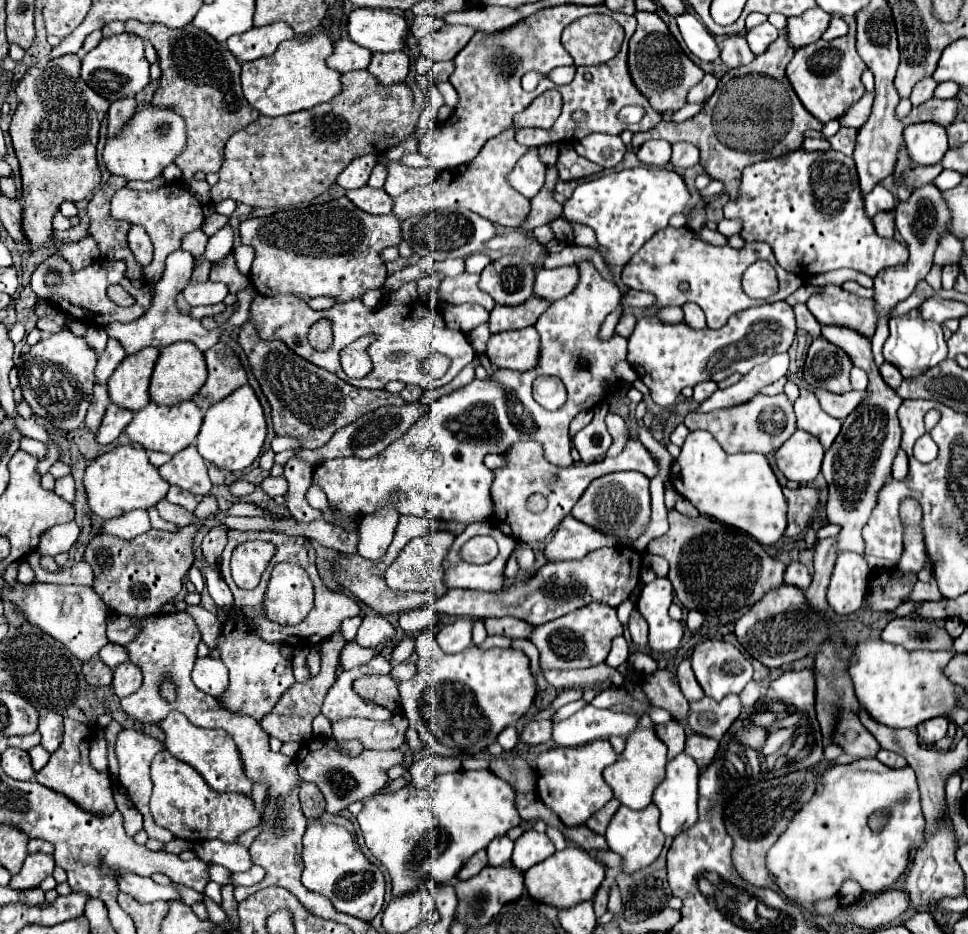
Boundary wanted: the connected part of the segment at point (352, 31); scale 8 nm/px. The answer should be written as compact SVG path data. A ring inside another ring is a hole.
M356 8L348 16L348 36L370 52L402 50L406 20L390 10Z

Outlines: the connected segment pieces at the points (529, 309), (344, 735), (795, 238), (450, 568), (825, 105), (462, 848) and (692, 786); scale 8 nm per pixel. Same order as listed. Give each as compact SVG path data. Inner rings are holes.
M530 298L520 306L494 306L488 318L488 326L492 334L506 332L506 330L520 330L526 326L534 326L538 316L548 308L550 302L542 298Z
M394 712L390 720L376 722L364 718L344 718L332 724L334 738L350 740L358 738L366 748L372 750L396 750L404 744L404 734L408 730L408 720L404 714Z
M796 150L744 168L740 194L728 200L724 216L744 220L742 238L748 242L768 242L778 264L800 276L852 268L874 278L880 270L908 260L904 244L876 234L872 218L864 214L854 160L834 150Z
M488 522L468 524L466 530L464 530L460 536L456 536L456 540L454 540L454 544L452 544L452 550L448 550L448 558L444 558L444 584L446 584L446 588L472 588L472 590L488 590L488 592L498 592L498 590L502 590L502 586L504 586L504 566L506 566L508 556L510 556L512 550L514 550L514 546L516 546L516 540L514 540L514 538L508 538L506 534L502 534L498 528L490 526ZM480 534L488 534L488 536L492 536L492 538L498 542L498 548L500 548L498 556L496 556L492 562L482 564L482 566L468 564L468 562L460 560L460 556L458 556L460 546L462 546L466 540L470 540L470 538L474 538L474 536L480 536Z
M842 36L836 40L818 40L814 44L808 44L800 50L796 50L792 62L786 68L786 76L798 94L804 108L822 124L830 120L842 118L854 102L858 102L864 94L864 84L860 80L866 64L856 52L856 38L854 36Z
M458 770L438 774L428 790L418 790L410 784L396 792L380 790L376 796L364 802L356 820L360 824L366 846L390 872L394 896L422 888L424 878L428 876L434 876L438 882L454 882L456 872L472 854L486 848L490 840L504 836L510 828L522 822L516 810L516 792L506 780L494 776L490 770Z
M682 752L674 760L668 762L666 778L654 790L652 802L660 810L660 830L662 830L664 836L672 836L674 838L674 836L678 836L684 830L694 826L694 822L698 820L698 812L696 812L696 802L698 802L698 766L696 766L692 756Z

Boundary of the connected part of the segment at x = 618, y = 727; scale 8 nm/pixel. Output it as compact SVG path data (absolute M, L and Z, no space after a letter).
M592 704L578 710L566 720L552 722L552 740L558 746L584 746L588 742L622 736L628 738L636 730L640 716L634 712L598 710Z

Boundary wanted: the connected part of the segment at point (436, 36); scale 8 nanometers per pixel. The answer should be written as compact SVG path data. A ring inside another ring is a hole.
M446 24L419 41L420 53L426 54L432 62L454 60L454 56L474 36L474 32L476 30L472 30L472 26Z

